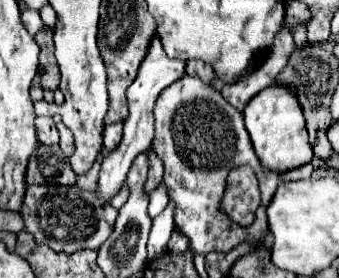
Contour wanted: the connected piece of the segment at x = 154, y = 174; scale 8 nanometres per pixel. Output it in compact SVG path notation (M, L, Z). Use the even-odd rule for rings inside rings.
M148 150L146 156L148 156L148 180L146 180L144 190L150 192L150 190L154 190L154 188L162 182L162 172L164 172L164 168L162 168L160 158L156 156L156 152Z

